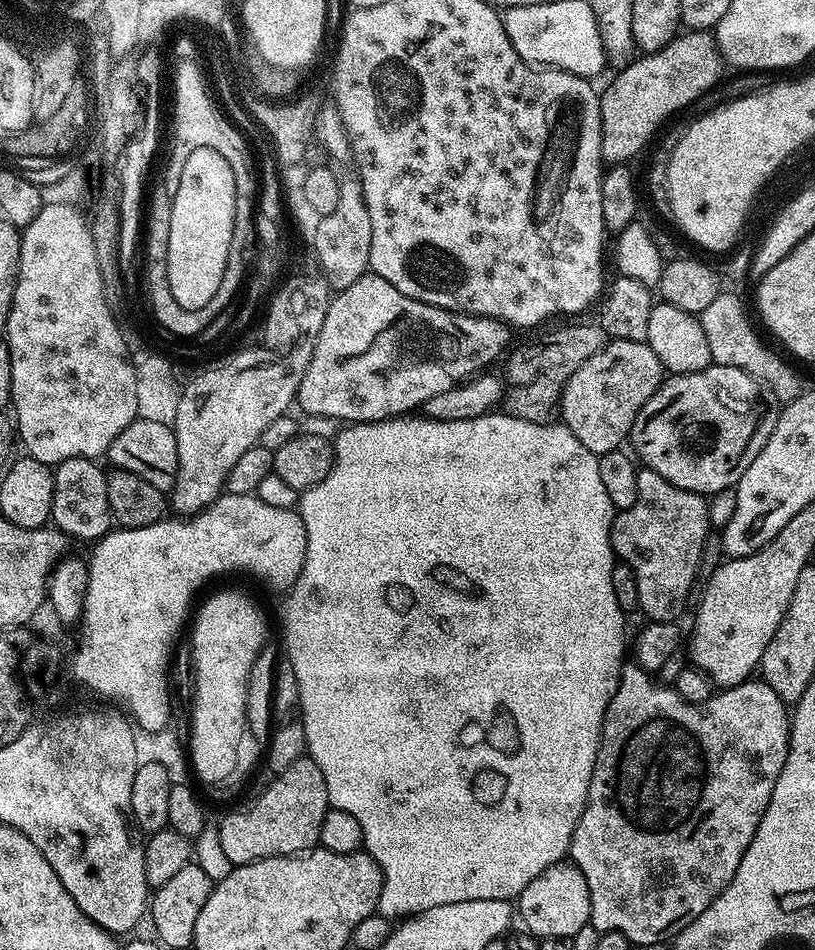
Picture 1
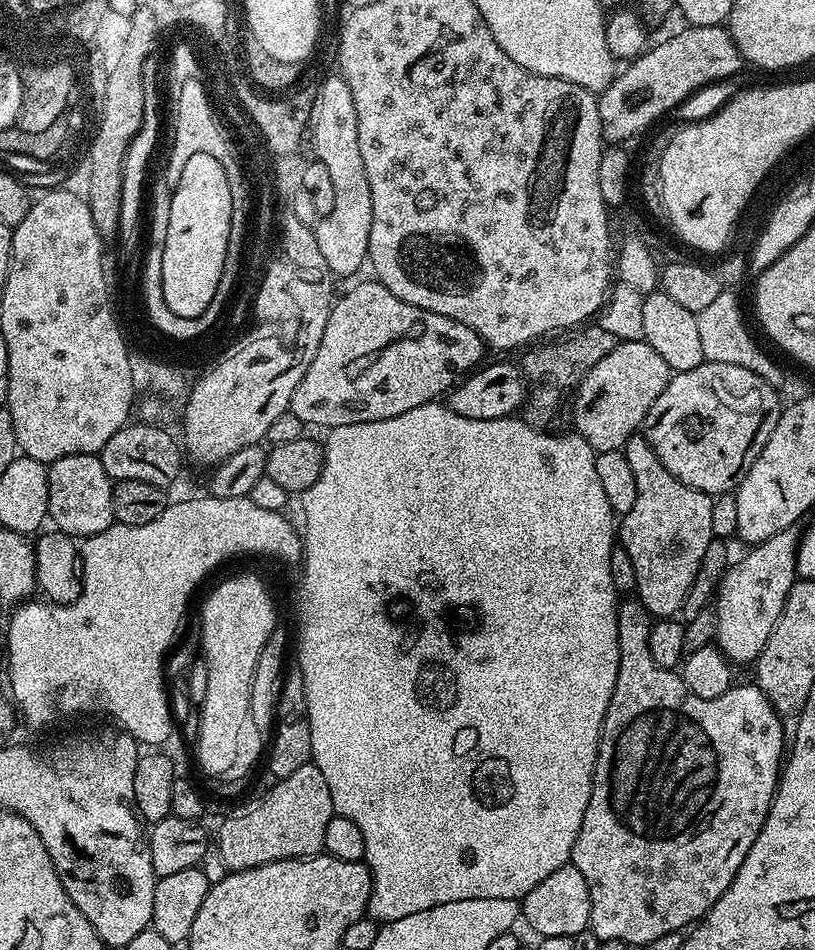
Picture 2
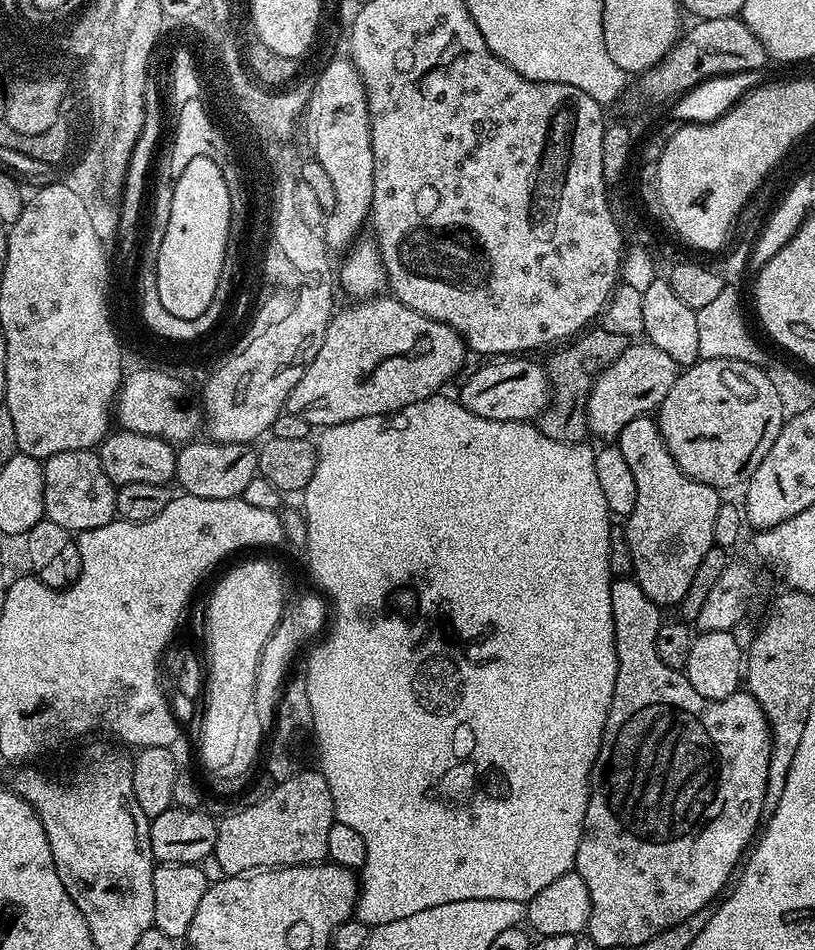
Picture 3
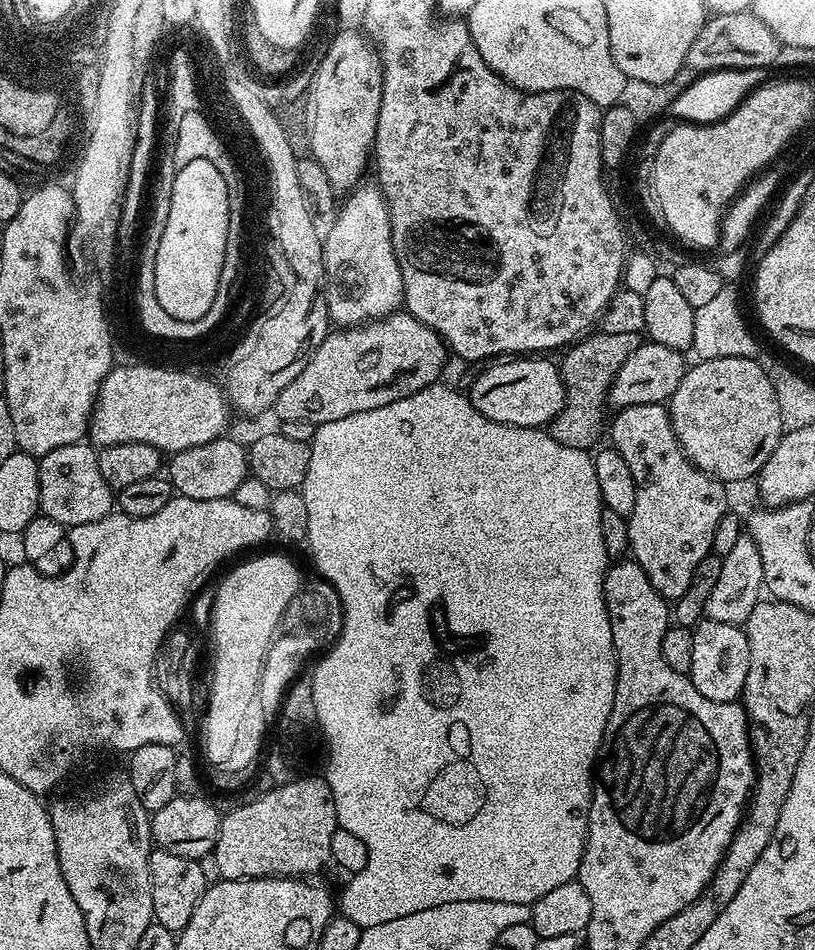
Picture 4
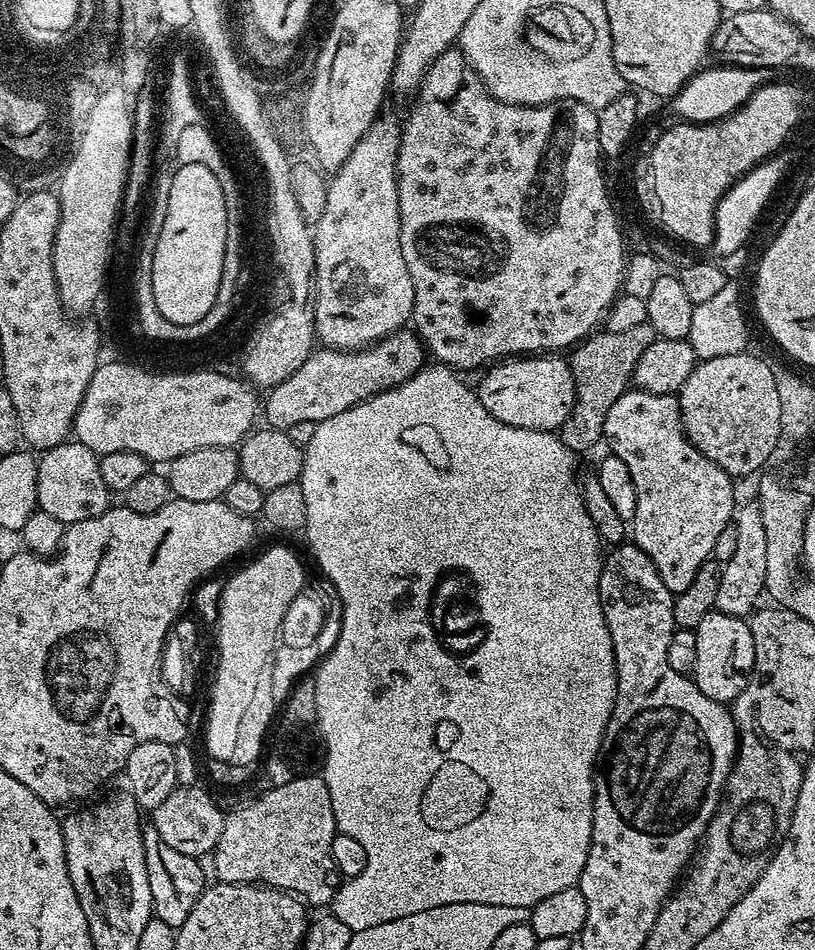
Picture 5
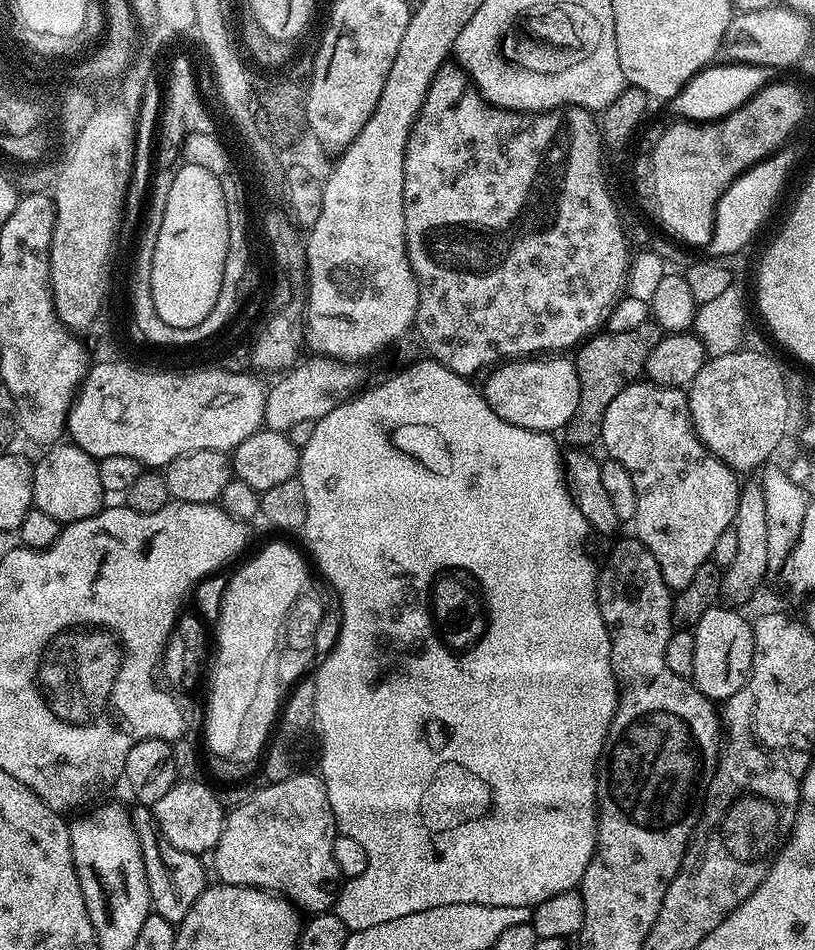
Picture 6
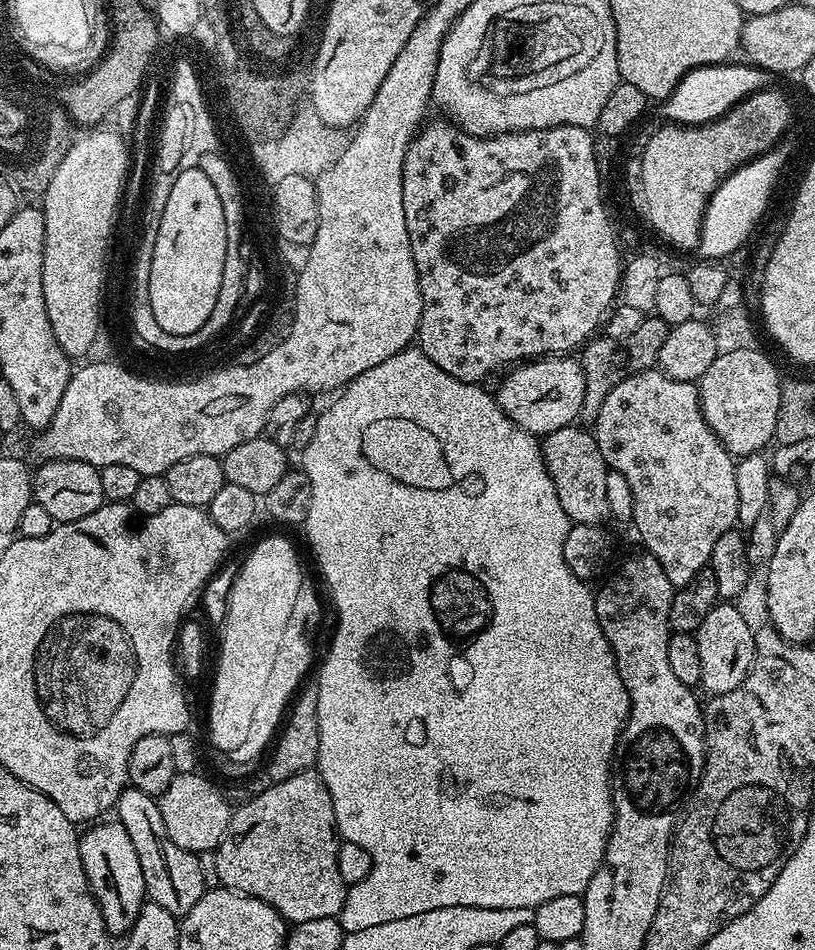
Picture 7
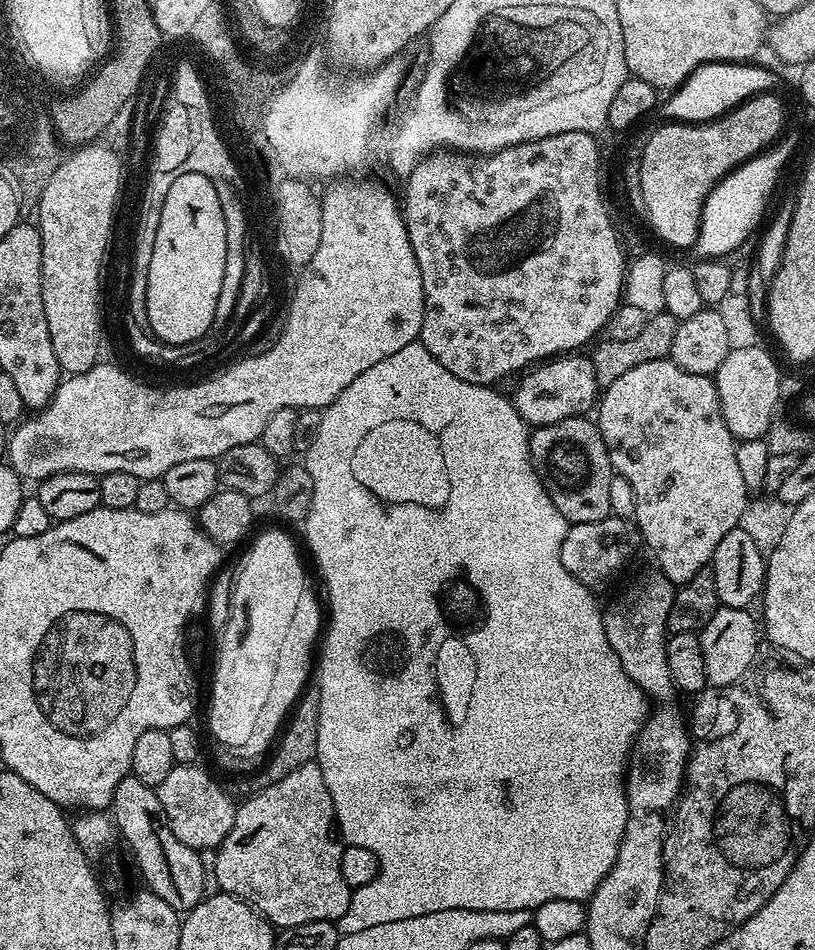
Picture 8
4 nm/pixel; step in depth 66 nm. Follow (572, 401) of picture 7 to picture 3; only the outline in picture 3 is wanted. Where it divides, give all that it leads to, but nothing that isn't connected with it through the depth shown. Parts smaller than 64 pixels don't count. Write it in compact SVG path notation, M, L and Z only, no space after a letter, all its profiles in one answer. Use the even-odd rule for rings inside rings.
M496 358L484 362L477 372L468 376L468 381L460 388L458 399L460 404L478 418L501 420L502 422L535 421L536 417L550 403L550 376L540 364L528 358Z

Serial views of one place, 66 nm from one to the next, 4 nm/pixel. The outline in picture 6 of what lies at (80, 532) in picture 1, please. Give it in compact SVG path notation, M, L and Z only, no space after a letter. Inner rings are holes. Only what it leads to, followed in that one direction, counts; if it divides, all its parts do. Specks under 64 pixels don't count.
M57 442L45 452L48 453L40 461L37 459L32 469L32 502L38 510L46 510L63 526L90 518L105 507L106 494L98 478L96 457L71 442Z

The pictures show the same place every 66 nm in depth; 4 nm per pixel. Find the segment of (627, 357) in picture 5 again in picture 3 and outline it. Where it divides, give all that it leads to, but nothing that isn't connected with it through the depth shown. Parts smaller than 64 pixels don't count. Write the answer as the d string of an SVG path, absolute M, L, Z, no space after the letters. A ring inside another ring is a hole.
M596 326L561 347L565 348L553 358L552 368L550 364L550 403L534 421L546 438L563 444L582 444L589 439L588 399L592 383L628 349L629 343L629 337L610 334L604 327Z

